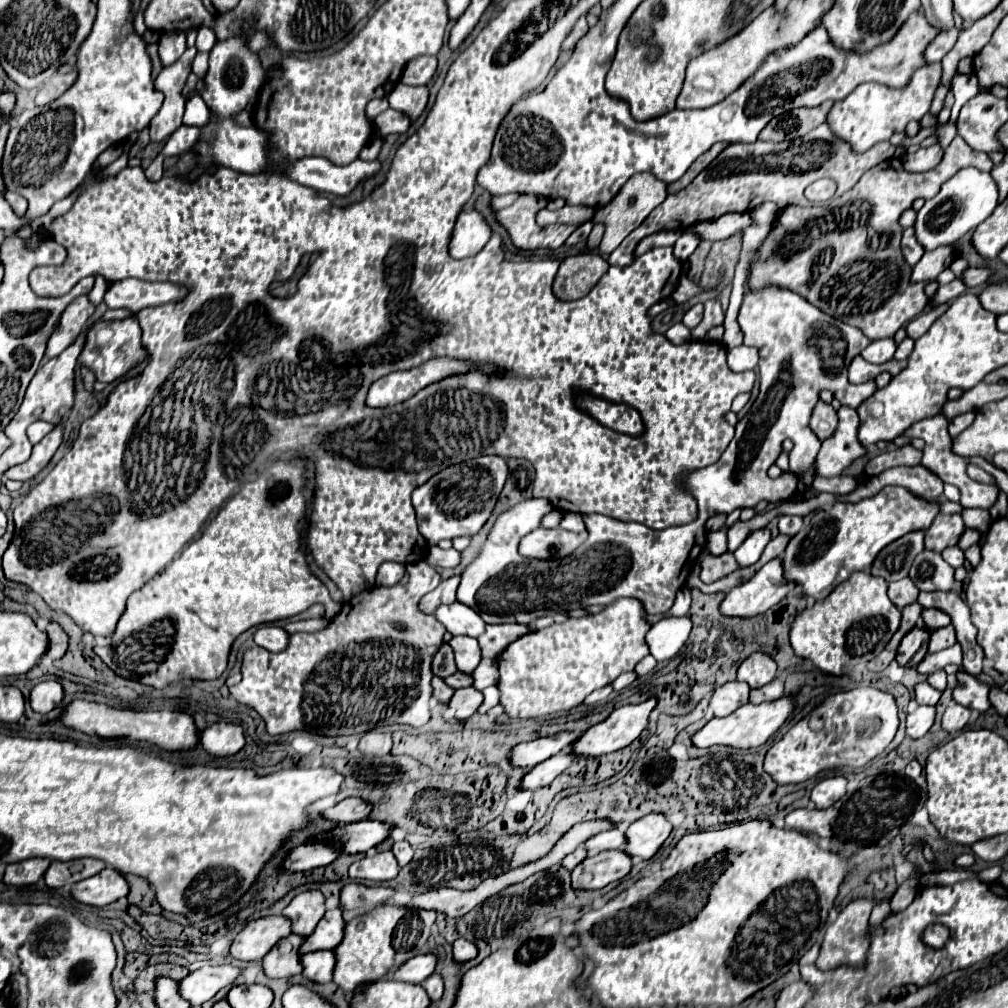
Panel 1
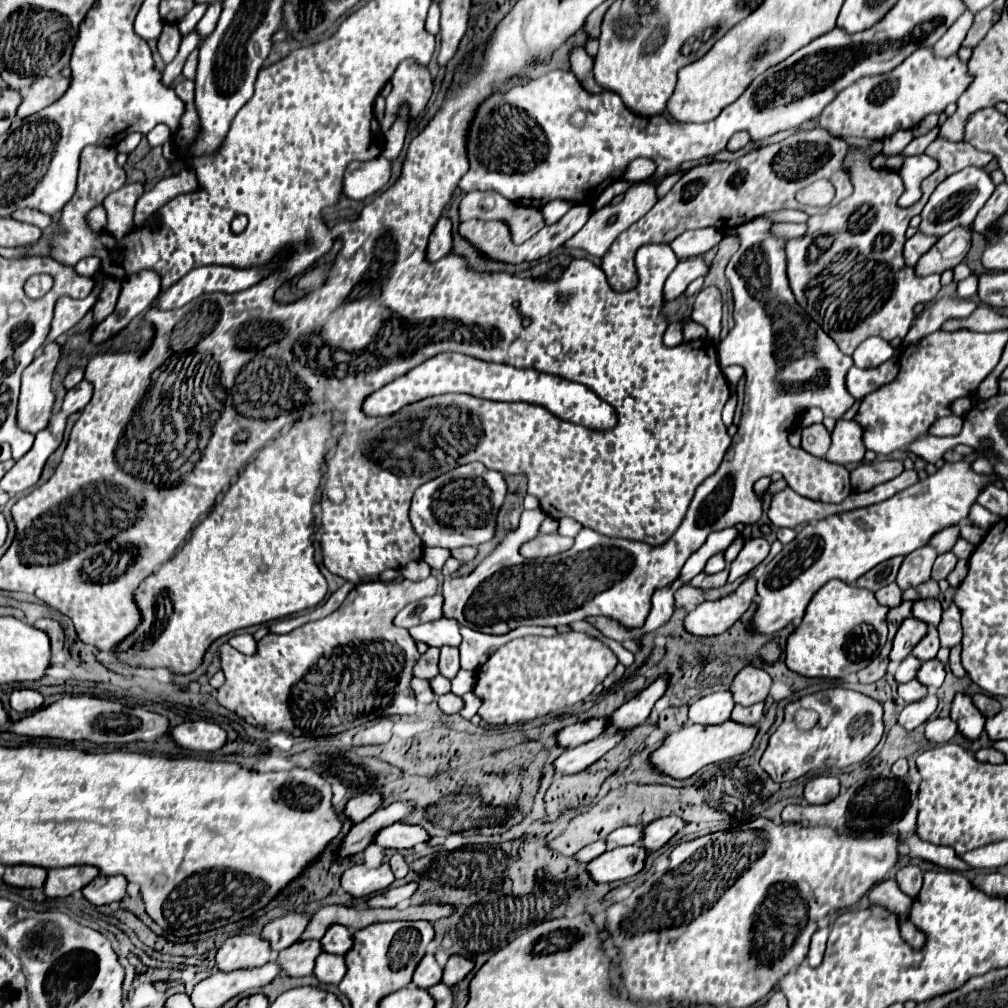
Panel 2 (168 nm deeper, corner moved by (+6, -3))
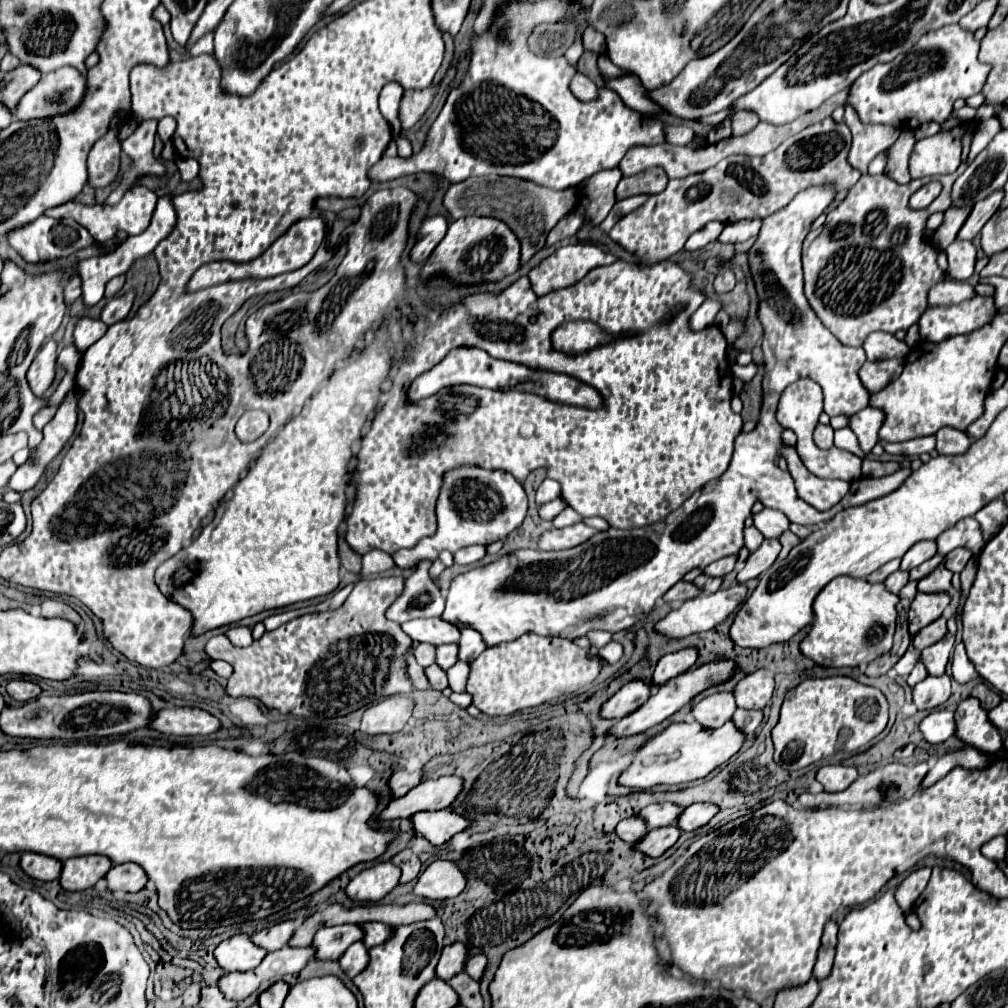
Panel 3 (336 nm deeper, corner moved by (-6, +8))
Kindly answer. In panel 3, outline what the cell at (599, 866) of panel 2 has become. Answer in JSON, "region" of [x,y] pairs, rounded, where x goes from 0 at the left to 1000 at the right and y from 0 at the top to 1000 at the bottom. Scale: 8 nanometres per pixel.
{"region":[[[655,820],[643,824],[635,834],[629,836],[629,844],[635,844],[643,850],[655,850],[661,842],[665,842],[675,830],[675,822],[671,820]]]}

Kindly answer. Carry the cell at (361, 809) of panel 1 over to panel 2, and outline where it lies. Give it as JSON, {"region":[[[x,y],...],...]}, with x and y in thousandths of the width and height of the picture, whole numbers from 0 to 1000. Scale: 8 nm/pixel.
{"region":[[[371,786],[371,788],[357,788],[353,792],[349,792],[343,798],[341,808],[349,813],[349,815],[359,815],[361,812],[365,812],[367,808],[371,808],[379,798],[379,788]]]}

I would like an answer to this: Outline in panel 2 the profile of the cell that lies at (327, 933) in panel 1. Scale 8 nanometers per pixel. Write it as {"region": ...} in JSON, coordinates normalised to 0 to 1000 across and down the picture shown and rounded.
{"region":[[[331,917],[321,927],[319,938],[321,938],[321,944],[327,944],[327,946],[343,946],[349,940],[349,927],[345,921]]]}

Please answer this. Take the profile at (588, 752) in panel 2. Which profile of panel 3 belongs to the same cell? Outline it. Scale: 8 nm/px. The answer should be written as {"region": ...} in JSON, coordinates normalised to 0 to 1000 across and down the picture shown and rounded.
{"region":[[[722,654],[706,656],[706,658],[700,658],[700,660],[696,660],[696,662],[687,664],[685,668],[677,668],[675,672],[669,672],[667,676],[663,676],[663,680],[649,682],[645,693],[643,693],[635,703],[631,703],[627,709],[621,709],[619,713],[615,713],[613,717],[609,717],[609,719],[605,721],[605,725],[603,725],[603,729],[609,731],[609,733],[619,733],[619,731],[627,731],[627,729],[639,727],[641,723],[651,721],[653,717],[657,717],[659,713],[663,713],[667,707],[671,707],[675,701],[679,701],[681,697],[685,697],[685,693],[687,693],[688,689],[692,689],[694,686],[698,686],[704,678],[720,676],[726,668],[728,668],[728,658],[722,656]]]}

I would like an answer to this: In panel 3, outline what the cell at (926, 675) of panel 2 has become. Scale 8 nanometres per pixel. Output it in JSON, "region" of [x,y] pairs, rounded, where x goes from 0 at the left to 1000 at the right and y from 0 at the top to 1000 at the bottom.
{"region":[[[940,628],[929,640],[915,646],[915,658],[919,660],[923,670],[937,670],[938,668],[938,660],[940,660],[944,644],[946,644],[946,630]]]}

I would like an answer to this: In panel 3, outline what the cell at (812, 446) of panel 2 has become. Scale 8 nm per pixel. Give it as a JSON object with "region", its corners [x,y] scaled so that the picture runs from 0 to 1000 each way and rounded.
{"region":[[[812,420],[810,428],[808,428],[808,436],[810,436],[810,441],[813,441],[815,445],[825,443],[827,441],[827,426],[825,426],[825,422]]]}

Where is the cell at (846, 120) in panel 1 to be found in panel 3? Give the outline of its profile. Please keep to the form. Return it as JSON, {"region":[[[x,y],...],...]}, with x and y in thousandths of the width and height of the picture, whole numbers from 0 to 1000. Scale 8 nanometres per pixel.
{"region":[[[938,25],[921,31],[905,51],[883,63],[873,63],[855,72],[843,86],[839,102],[845,104],[855,122],[875,122],[905,128],[919,120],[937,122],[948,98],[958,98],[974,90],[982,66],[970,61],[972,43],[964,33],[950,25]]]}

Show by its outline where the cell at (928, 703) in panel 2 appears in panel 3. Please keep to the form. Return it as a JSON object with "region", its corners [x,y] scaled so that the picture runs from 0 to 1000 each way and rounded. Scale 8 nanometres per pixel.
{"region":[[[921,670],[907,682],[907,699],[911,703],[927,703],[942,691],[942,672]]]}

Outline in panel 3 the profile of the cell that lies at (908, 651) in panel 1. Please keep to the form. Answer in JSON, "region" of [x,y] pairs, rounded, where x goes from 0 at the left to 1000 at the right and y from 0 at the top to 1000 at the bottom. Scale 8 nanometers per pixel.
{"region":[[[911,588],[909,594],[903,600],[903,608],[901,608],[901,624],[903,630],[907,632],[915,622],[919,622],[921,618],[929,616],[935,606],[940,602],[942,598],[942,590],[919,590],[919,588]]]}

